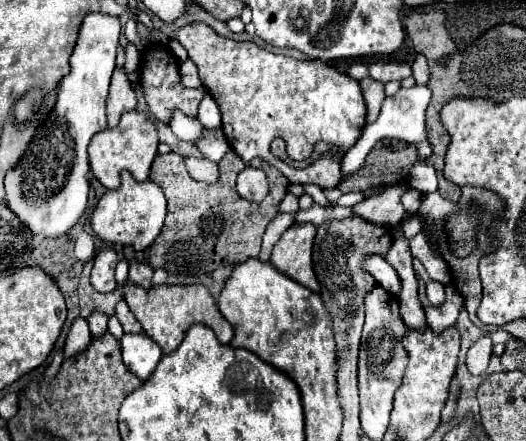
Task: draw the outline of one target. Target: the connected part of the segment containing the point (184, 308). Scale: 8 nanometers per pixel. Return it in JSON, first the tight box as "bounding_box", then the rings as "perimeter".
{"bounding_box":[123,282,233,354],"perimeter":[[[127,282],[123,300],[129,304],[129,310],[143,326],[143,332],[159,344],[163,354],[173,352],[181,344],[181,340],[191,324],[209,326],[217,334],[221,344],[229,344],[229,340],[233,338],[233,326],[219,314],[217,302],[211,298],[207,288],[201,284],[187,284],[187,286],[165,284],[165,286],[151,286],[145,290],[141,286],[135,286],[133,282]]]}

